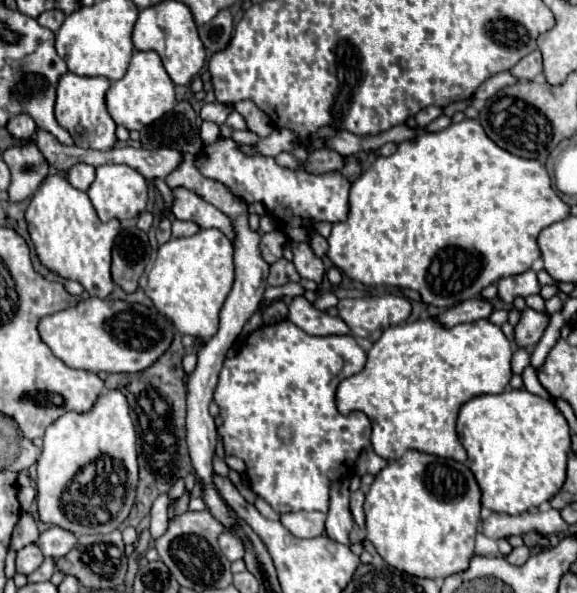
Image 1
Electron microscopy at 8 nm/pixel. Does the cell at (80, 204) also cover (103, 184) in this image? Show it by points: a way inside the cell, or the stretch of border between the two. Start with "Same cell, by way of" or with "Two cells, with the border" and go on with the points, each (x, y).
Two cells, with the border (86, 192), (94, 206), (95, 212), (98, 214), (98, 219), (102, 223), (107, 223), (114, 219), (119, 219), (119, 222), (123, 223)

